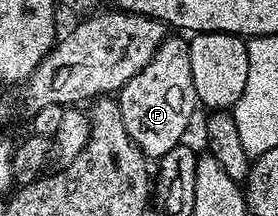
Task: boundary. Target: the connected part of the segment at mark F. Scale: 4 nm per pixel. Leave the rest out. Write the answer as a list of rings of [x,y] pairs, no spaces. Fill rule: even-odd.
[[[182,36],[164,37],[149,63],[117,94],[121,123],[125,123],[129,139],[133,139],[148,159],[158,159],[165,151],[173,151],[173,147],[181,144],[199,105],[199,96],[193,87],[193,67],[189,67],[189,44],[179,37]]]

